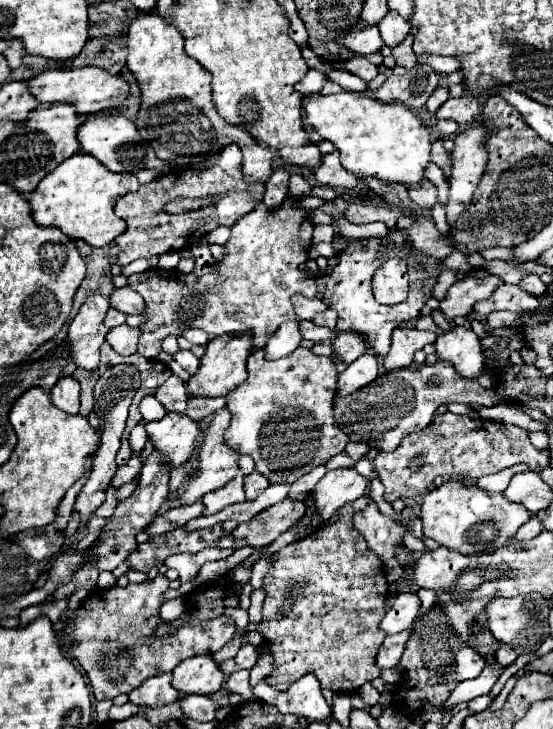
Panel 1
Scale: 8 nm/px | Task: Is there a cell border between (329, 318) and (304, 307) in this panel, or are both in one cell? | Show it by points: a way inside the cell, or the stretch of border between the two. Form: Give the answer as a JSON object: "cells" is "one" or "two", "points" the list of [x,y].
{"cells":"two","points":[[312,320],[314,317],[316,317],[318,313],[324,312],[328,307]]}

